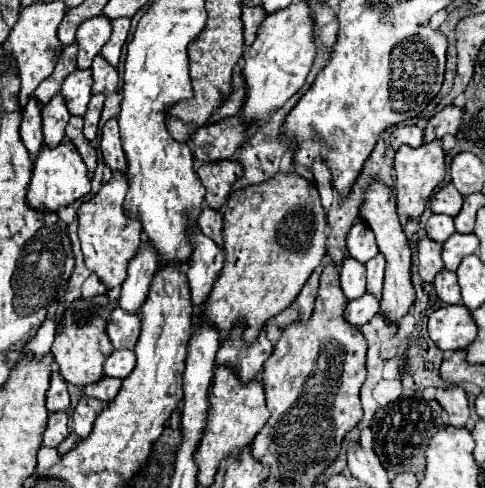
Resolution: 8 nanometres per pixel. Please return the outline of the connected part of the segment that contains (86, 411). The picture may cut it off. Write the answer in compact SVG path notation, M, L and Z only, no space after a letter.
M83 395L73 411L73 431L85 439L91 433L93 421L97 419L97 415L103 411L105 403L99 403L99 399L91 399L87 395Z

